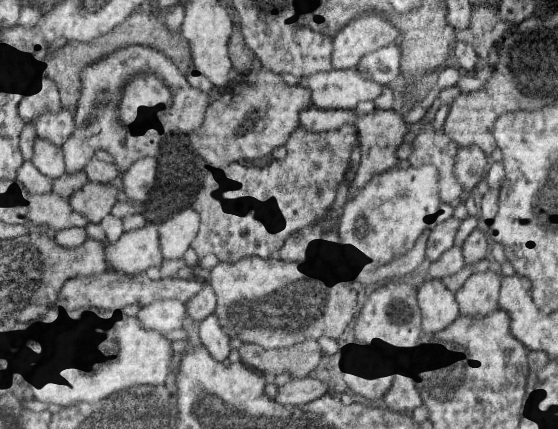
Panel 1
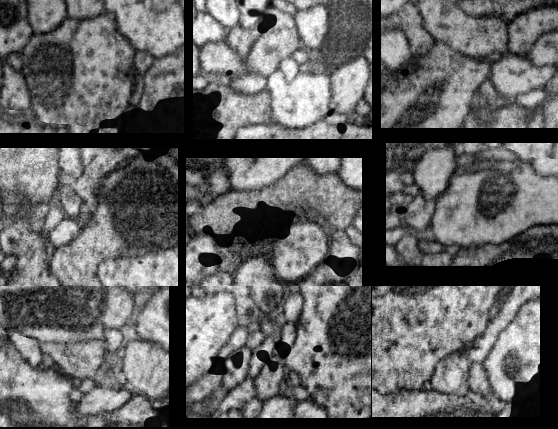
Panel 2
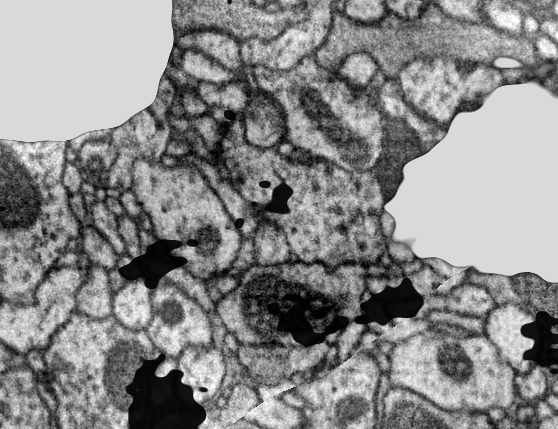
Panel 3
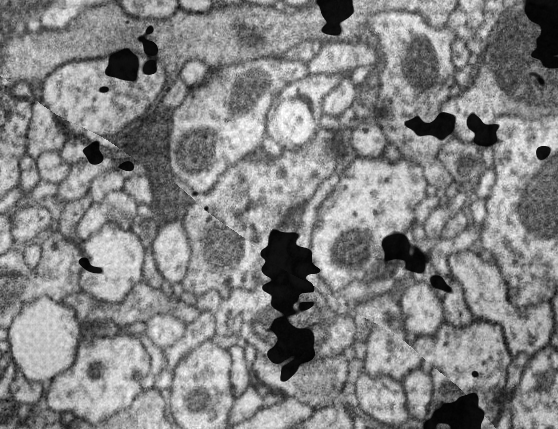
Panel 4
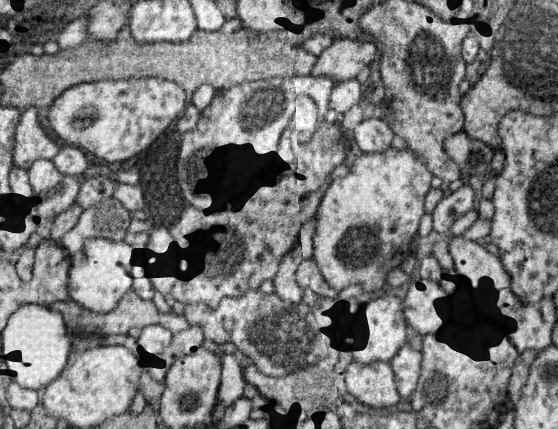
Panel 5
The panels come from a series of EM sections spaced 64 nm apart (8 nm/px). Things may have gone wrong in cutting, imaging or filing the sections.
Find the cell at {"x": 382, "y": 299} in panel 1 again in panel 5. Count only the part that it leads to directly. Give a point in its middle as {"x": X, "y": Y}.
{"x": 379, "y": 330}

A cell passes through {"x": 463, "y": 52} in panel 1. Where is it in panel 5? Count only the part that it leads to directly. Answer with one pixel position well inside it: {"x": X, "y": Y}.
{"x": 470, "y": 46}

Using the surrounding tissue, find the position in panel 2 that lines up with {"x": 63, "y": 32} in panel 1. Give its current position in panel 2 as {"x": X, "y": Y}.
{"x": 223, "y": 185}

